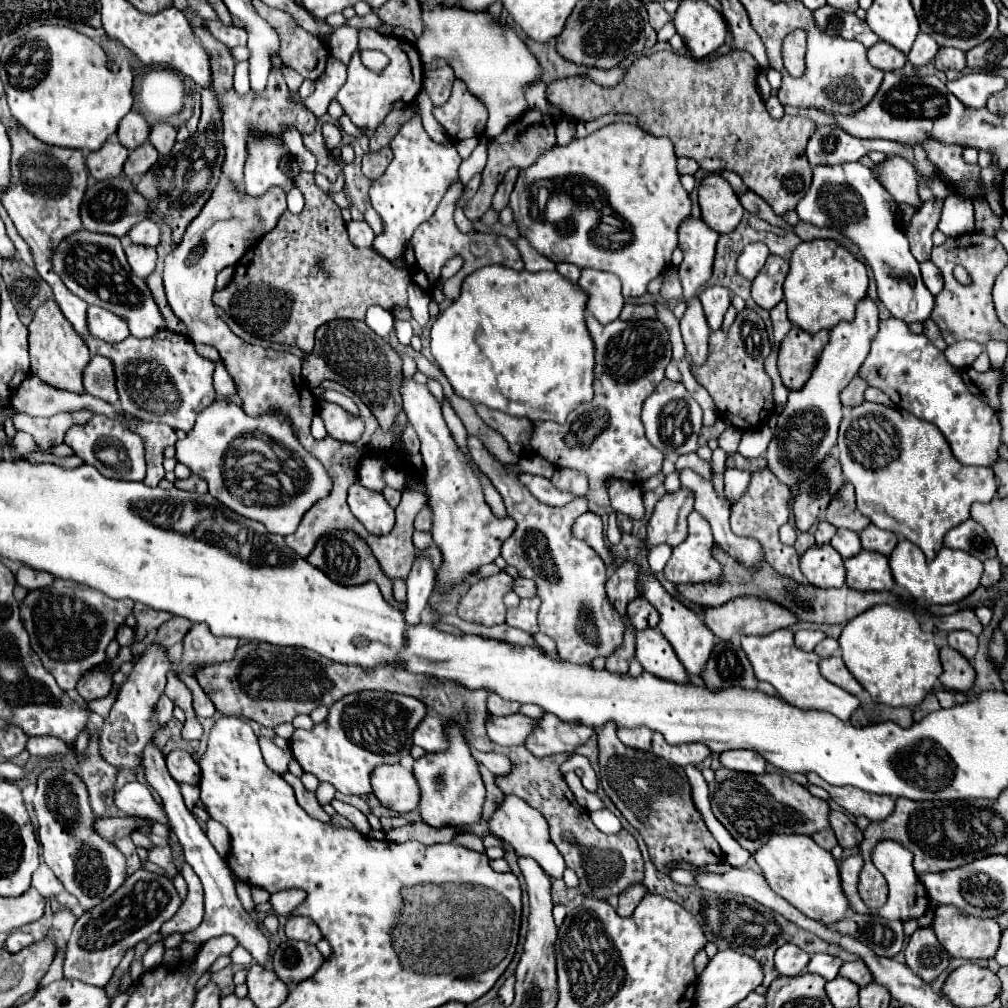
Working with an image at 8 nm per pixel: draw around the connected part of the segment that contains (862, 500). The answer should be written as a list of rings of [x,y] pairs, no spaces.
[[[863,402],[851,408],[839,426],[837,452],[845,480],[855,486],[859,512],[877,528],[895,532],[917,544],[927,562],[931,562],[943,548],[943,536],[969,518],[969,508],[973,502],[991,502],[997,494],[997,480],[991,468],[959,464],[935,424],[927,424],[925,420],[919,420],[911,416],[911,412],[903,412],[899,408],[889,408],[875,402]]]

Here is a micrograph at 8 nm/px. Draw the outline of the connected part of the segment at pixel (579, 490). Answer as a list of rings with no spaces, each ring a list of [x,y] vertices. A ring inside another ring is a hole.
[[[557,470],[551,478],[551,482],[561,488],[563,492],[571,492],[575,496],[585,496],[587,492],[587,478],[585,474],[581,472],[575,472],[575,470]]]

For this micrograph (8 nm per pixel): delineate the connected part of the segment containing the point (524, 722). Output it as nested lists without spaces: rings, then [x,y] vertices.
[[[489,714],[487,718],[487,734],[491,742],[499,746],[521,746],[533,728],[535,720],[523,714],[509,714],[509,716]]]

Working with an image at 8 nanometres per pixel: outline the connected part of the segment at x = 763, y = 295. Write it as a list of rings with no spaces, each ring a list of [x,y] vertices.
[[[771,254],[765,262],[765,266],[761,268],[761,272],[757,274],[757,278],[753,280],[751,286],[751,296],[753,300],[765,308],[771,310],[775,308],[775,304],[779,304],[783,300],[783,280],[789,272],[789,262],[783,260],[781,256]]]

